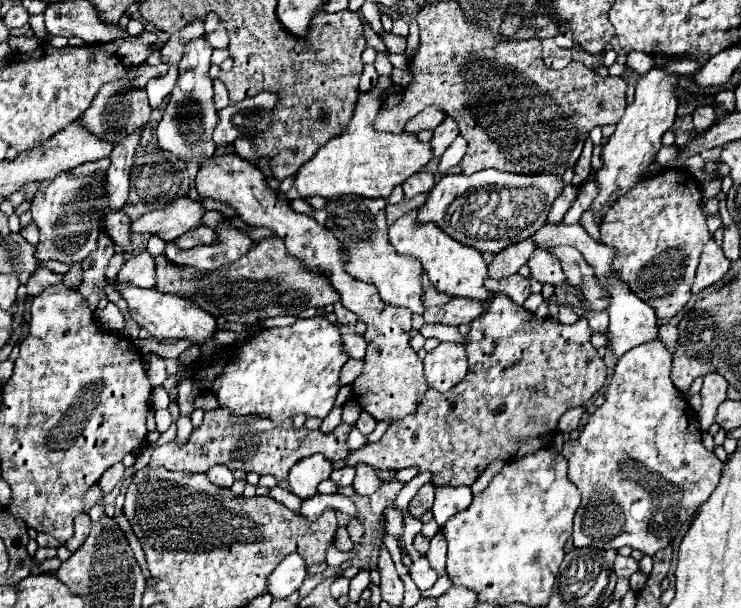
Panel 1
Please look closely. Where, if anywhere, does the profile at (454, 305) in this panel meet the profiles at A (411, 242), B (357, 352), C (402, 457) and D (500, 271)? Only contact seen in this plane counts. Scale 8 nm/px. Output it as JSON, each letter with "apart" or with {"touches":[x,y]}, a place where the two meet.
{"A":{"touches":[471,298]},"B":"apart","C":{"touches":[481,313]},"D":"apart"}

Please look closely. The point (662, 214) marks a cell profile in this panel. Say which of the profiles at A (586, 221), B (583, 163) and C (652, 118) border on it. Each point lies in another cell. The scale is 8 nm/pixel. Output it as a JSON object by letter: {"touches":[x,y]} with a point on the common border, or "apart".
{"A":{"touches":[600,233]},"B":"apart","C":{"touches":[623,195]}}

